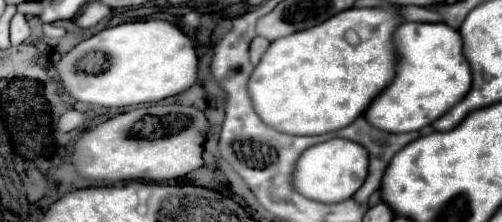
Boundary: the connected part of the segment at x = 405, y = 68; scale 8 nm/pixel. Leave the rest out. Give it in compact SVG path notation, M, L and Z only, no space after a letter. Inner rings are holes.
M404 22L396 32L400 64L394 82L366 110L366 120L386 132L414 132L432 124L472 88L472 70L462 54L462 36L448 24Z

